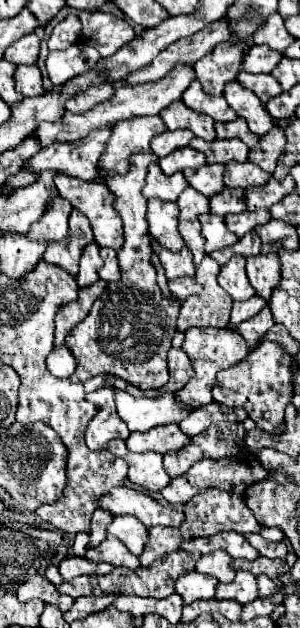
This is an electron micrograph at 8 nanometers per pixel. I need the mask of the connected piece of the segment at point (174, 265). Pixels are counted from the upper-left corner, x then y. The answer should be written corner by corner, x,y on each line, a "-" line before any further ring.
152,241
152,249
156,249
168,279
180,279
180,277
194,277
196,275
196,267
192,263
192,253
188,247
184,247
180,253
170,253
168,249
164,249
156,241

